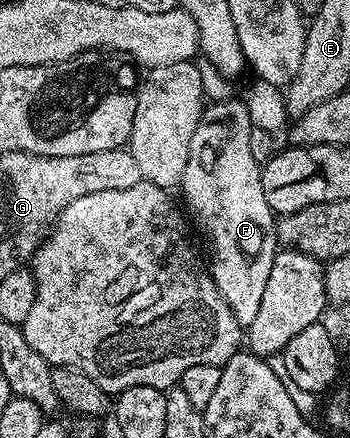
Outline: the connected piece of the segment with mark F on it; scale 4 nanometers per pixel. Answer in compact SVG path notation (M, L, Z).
M228 100L224 102L214 102L206 105L201 112L201 119L195 128L195 136L191 136L191 152L187 156L187 168L183 172L179 183L179 190L185 193L185 202L193 209L193 214L197 217L197 222L203 229L209 233L209 242L213 245L213 266L211 262L211 273L215 284L219 288L219 292L227 304L231 308L237 321L241 323L242 327L248 328L251 320L255 320L255 312L259 312L259 304L263 300L263 288L267 284L267 276L271 272L271 264L273 263L273 255L279 249L277 241L277 231L275 229L275 215L273 210L267 204L267 196L263 196L263 184L261 183L261 167L262 163L255 160L255 156L251 156L251 151L248 143L248 138L251 137L251 128L253 124L248 118L248 108L244 101Z

